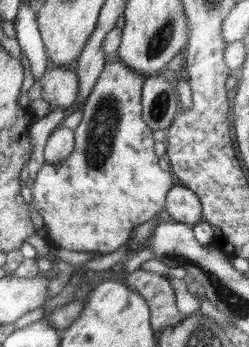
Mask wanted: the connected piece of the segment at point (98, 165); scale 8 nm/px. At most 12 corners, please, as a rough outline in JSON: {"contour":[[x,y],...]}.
{"contour":[[106,63],[74,150],[44,162],[48,244],[119,251],[175,178],[142,118],[146,80]]}

